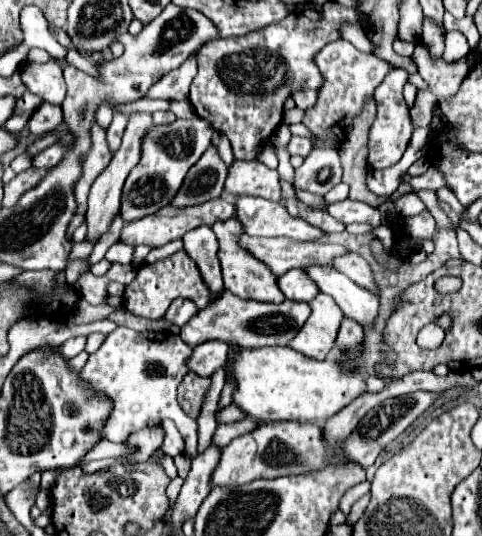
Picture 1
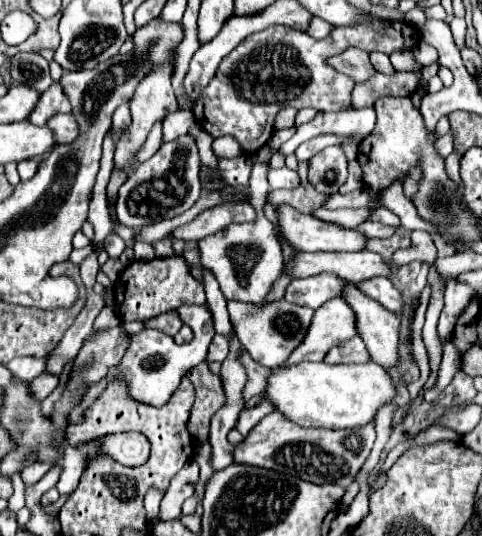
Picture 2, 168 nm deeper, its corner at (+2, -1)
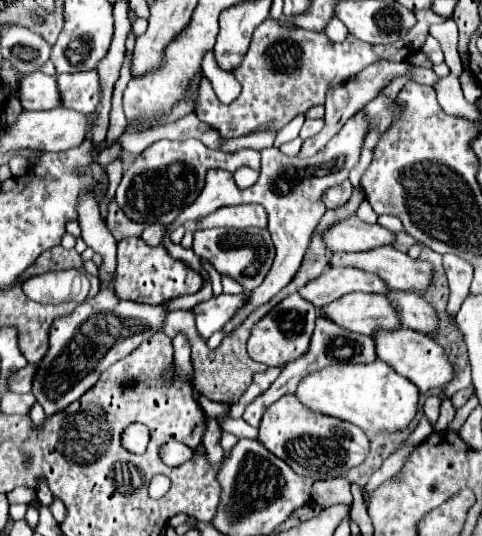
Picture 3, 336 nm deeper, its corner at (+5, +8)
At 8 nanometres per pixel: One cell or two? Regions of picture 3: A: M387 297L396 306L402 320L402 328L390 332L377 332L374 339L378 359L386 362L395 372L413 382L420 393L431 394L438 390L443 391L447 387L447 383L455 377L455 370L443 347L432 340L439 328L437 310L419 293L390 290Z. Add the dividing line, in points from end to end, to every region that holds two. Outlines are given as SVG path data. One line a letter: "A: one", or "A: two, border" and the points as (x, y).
A: two, border (402, 327), (415, 329), (431, 337)

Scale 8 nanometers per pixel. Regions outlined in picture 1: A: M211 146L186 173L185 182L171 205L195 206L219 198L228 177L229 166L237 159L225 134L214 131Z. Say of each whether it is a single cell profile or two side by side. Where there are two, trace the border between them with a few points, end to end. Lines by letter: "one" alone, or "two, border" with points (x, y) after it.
A: two, border (212, 144), (220, 159), (228, 167)

